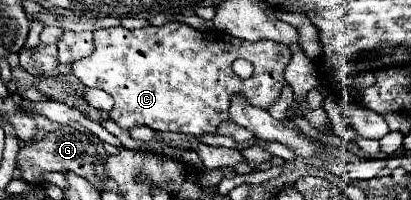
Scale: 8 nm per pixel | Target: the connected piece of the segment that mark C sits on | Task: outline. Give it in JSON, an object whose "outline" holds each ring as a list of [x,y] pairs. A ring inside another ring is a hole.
{"outline":[[[166,23],[162,27],[148,25],[144,29],[100,29],[94,33],[94,53],[72,65],[74,75],[86,87],[104,89],[114,97],[114,109],[110,117],[122,127],[130,129],[134,125],[148,125],[158,131],[174,131],[186,135],[206,135],[214,133],[222,121],[228,121],[228,101],[232,93],[242,93],[252,105],[268,109],[286,85],[284,67],[290,61],[290,53],[284,45],[276,41],[256,41],[244,43],[236,37],[214,37],[214,31],[196,31],[186,23]],[[236,59],[246,59],[254,65],[254,73],[248,79],[240,79],[232,71]]]}

